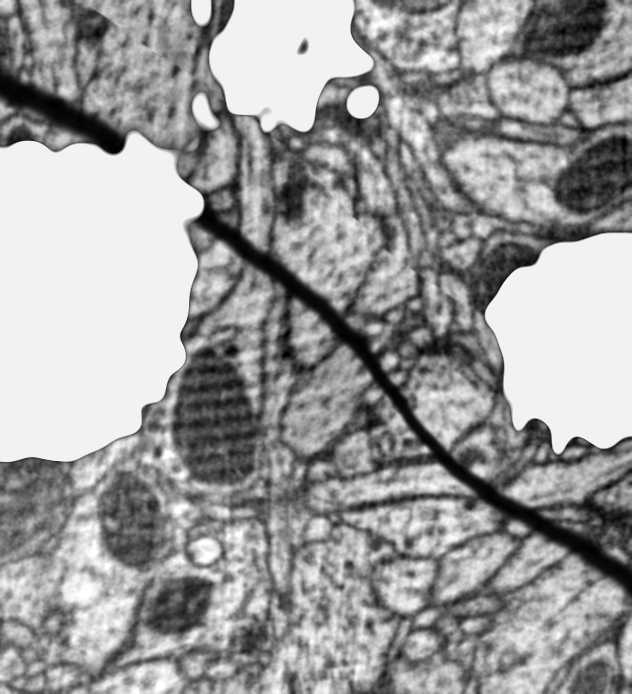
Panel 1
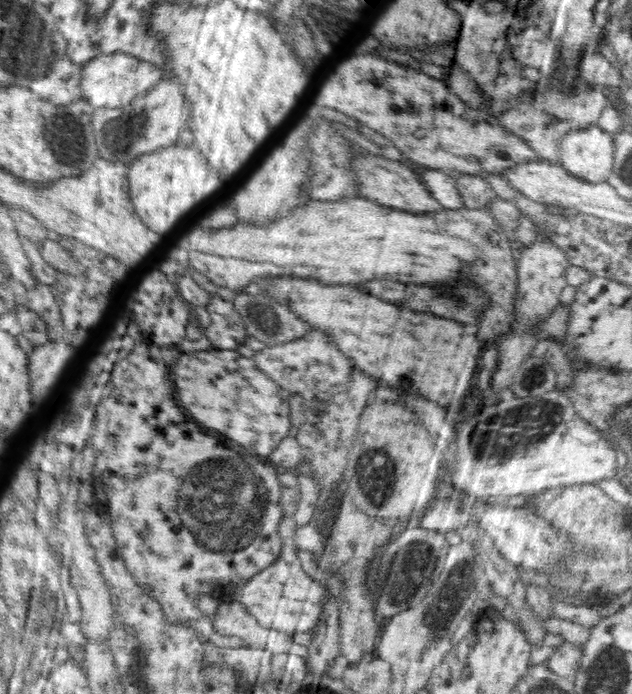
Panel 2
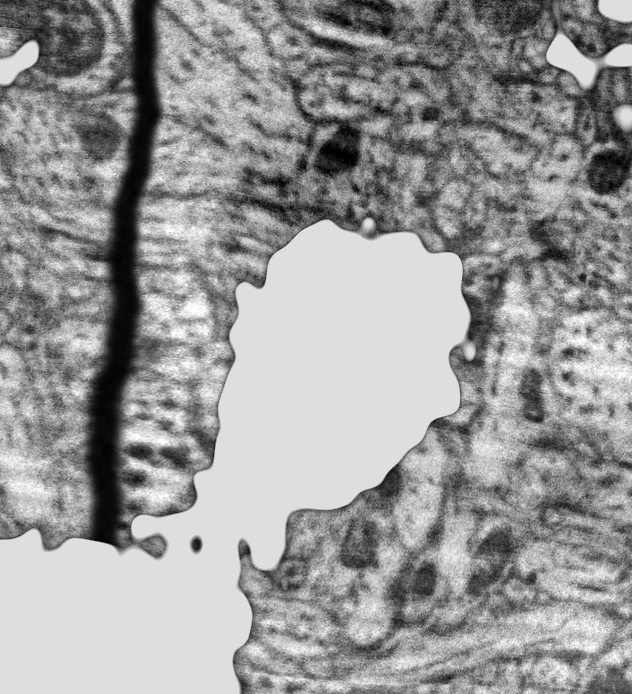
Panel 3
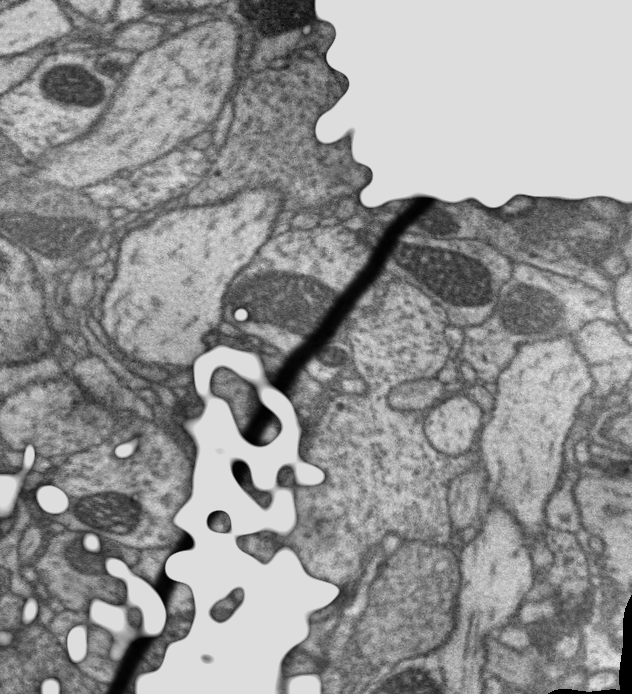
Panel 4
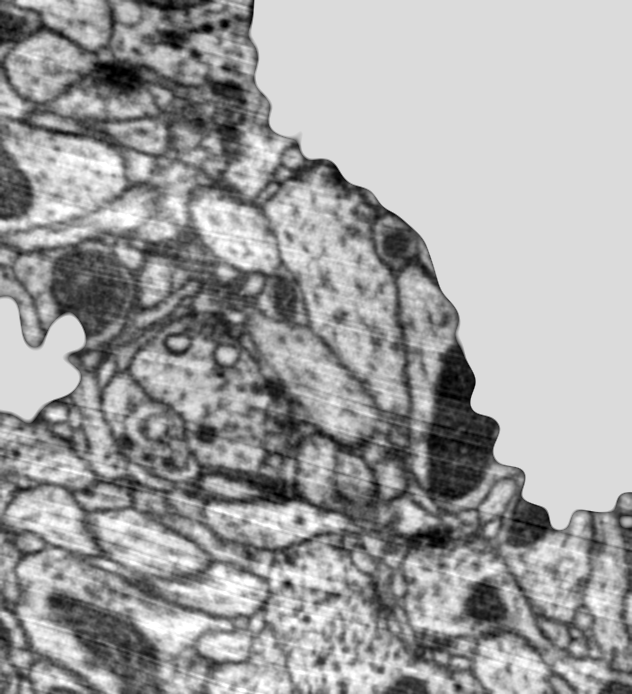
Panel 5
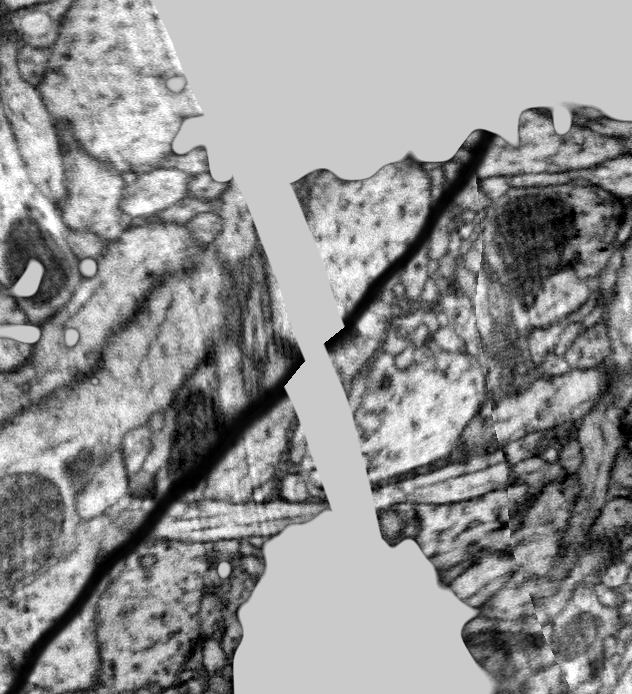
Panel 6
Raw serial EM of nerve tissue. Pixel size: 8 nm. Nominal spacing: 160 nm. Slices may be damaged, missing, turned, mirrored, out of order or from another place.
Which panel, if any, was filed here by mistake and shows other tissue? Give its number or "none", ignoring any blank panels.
4

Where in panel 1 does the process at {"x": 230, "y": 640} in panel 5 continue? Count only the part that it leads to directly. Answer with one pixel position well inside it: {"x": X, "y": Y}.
{"x": 419, "y": 645}

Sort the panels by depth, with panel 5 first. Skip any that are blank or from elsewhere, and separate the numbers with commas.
5, 1, 6, 2, 3

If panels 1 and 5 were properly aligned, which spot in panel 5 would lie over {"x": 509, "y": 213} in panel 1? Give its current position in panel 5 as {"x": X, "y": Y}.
{"x": 91, "y": 212}

